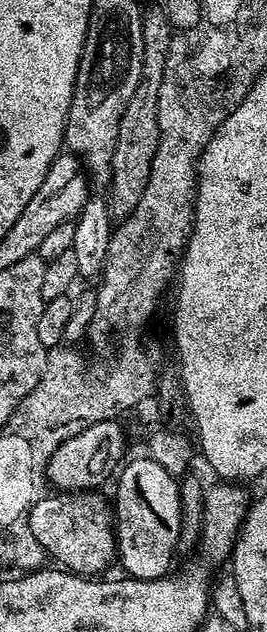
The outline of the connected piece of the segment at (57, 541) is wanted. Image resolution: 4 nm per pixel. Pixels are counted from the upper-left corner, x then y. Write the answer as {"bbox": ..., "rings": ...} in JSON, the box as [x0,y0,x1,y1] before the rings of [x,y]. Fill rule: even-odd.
{"bbox":[26,492,117,576],"rings":[[[52,492],[29,512],[26,529],[53,563],[81,576],[100,576],[117,557],[114,510],[100,492]]]}

